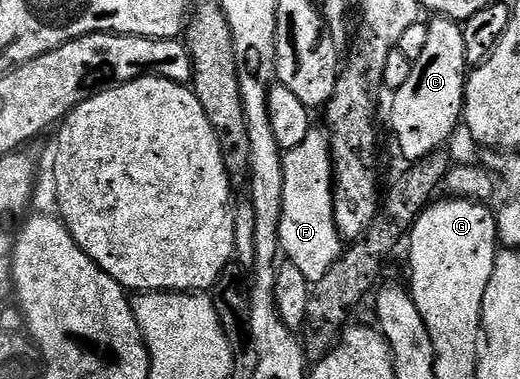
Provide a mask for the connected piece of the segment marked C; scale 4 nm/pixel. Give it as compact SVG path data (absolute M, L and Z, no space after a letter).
M435 18L432 21L427 24L429 39L425 41L425 51L413 61L405 86L390 97L391 132L407 162L421 160L442 149L455 127L460 127L463 115L463 92L469 75L463 30L454 20Z

